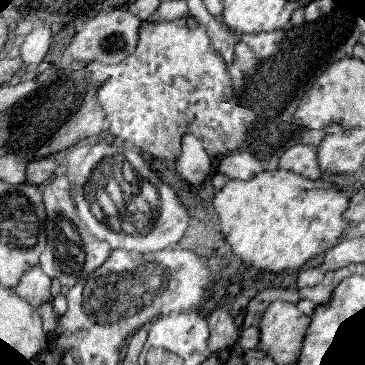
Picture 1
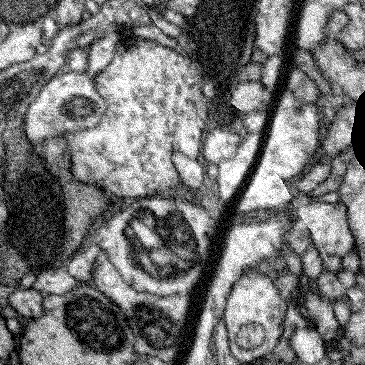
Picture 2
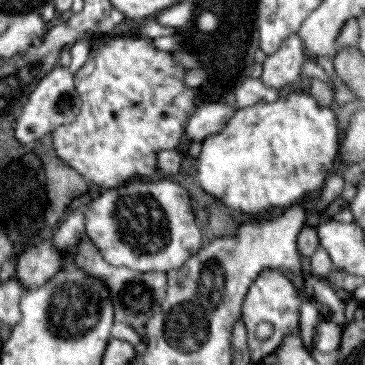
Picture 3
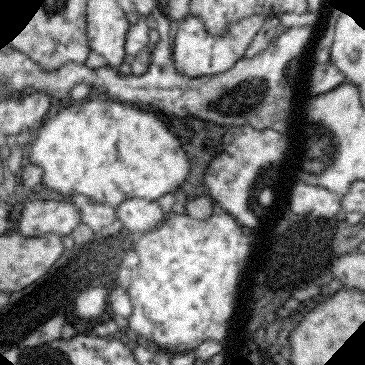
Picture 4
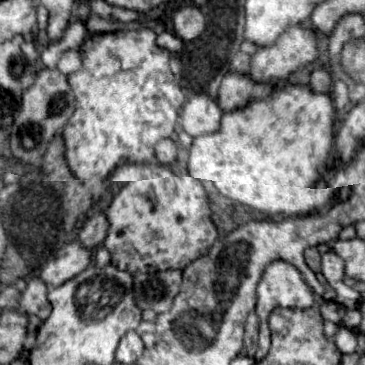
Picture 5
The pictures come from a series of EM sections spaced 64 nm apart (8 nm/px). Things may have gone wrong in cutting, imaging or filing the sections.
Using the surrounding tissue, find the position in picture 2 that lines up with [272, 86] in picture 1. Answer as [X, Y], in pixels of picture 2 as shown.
[215, 33]

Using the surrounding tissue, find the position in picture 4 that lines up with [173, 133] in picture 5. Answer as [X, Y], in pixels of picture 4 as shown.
[170, 215]

